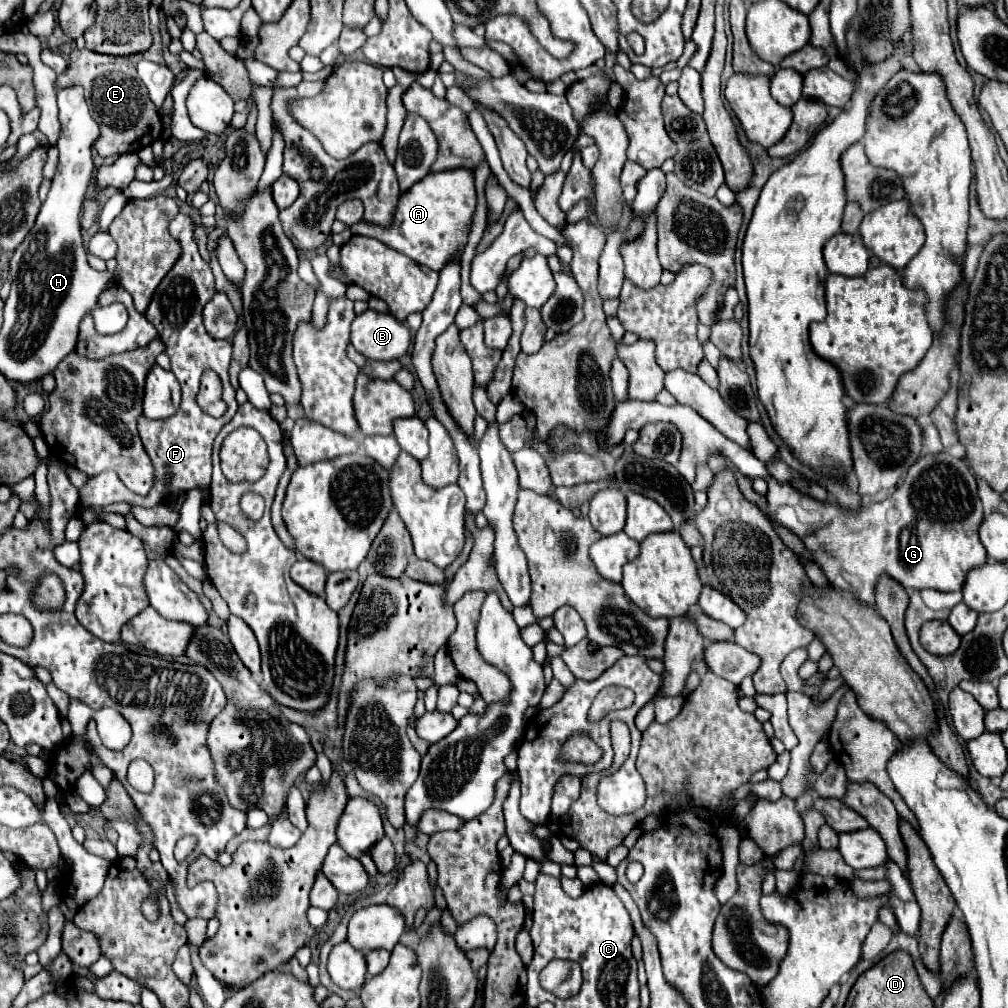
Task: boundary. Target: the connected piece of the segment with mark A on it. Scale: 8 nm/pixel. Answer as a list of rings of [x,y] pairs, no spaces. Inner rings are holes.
[[[456,168],[456,170],[448,170],[448,172],[430,172],[426,178],[416,182],[406,194],[400,196],[398,206],[396,206],[396,214],[394,214],[396,222],[392,224],[390,230],[384,230],[380,226],[366,224],[366,222],[358,222],[358,224],[350,226],[350,230],[352,230],[352,234],[380,238],[390,248],[394,248],[402,254],[408,254],[414,262],[428,266],[432,270],[442,270],[442,266],[446,266],[448,262],[460,260],[464,246],[468,242],[468,234],[472,230],[474,210],[476,210],[476,188],[474,188],[474,172],[472,170]]]

